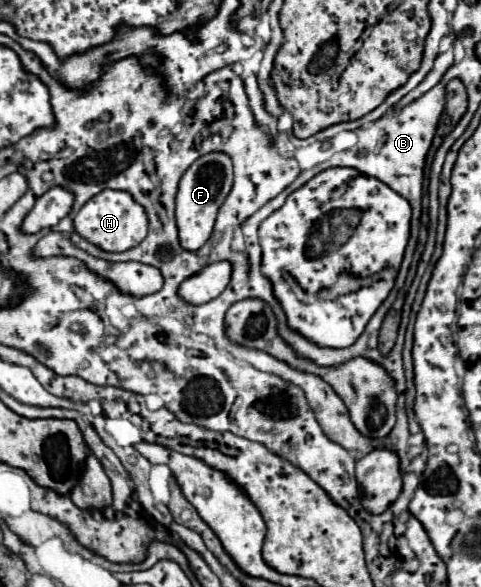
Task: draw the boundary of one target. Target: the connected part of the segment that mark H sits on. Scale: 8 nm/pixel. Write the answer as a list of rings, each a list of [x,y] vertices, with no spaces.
[[[102,190],[94,198],[90,198],[74,216],[76,232],[88,240],[90,244],[106,250],[106,252],[126,252],[138,246],[148,234],[146,212],[140,204],[132,200],[128,192],[120,190]]]

